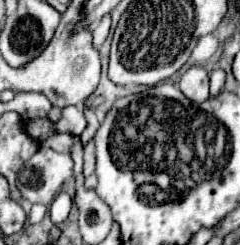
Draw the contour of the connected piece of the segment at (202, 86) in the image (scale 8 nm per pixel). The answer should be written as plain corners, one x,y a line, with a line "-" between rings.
191,66
179,84
181,92
193,102
205,102
209,98
209,74
203,66

